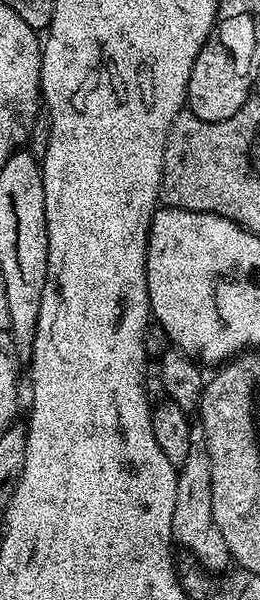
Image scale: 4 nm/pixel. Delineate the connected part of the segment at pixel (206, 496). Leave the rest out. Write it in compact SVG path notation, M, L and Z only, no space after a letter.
M200 424L191 425L188 457L185 458L182 466L177 467L177 471L176 512L172 512L172 532L175 543L179 547L182 545L191 554L189 557L205 571L222 570L226 565L231 565L232 559L228 552L228 544L224 544L224 535L220 533L220 528L216 528L216 516L212 516L212 460L208 456L204 428Z

